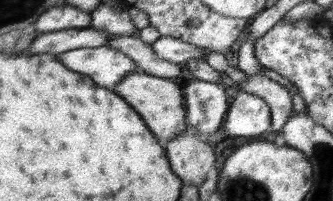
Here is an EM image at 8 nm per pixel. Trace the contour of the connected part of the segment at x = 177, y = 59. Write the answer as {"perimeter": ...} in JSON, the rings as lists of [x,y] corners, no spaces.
{"perimeter":[[[173,36],[159,37],[153,44],[150,44],[150,49],[154,49],[154,53],[164,60],[181,64],[188,60],[206,61],[206,58],[212,54],[208,47],[195,47]]]}

